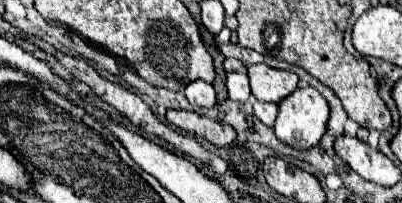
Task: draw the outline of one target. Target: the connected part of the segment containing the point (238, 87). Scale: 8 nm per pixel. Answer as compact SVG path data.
M230 72L226 78L226 88L228 88L228 98L246 102L250 98L250 88L248 88L248 76L244 72Z

